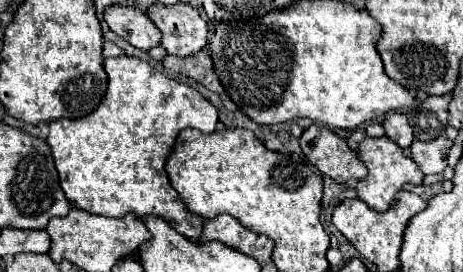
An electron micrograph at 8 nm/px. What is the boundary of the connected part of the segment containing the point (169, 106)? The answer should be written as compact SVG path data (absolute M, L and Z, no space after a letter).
M131 56L105 58L105 72L109 76L107 94L91 114L79 120L63 118L63 120L53 120L49 124L51 130L47 136L47 144L51 148L55 168L59 172L61 188L75 206L91 214L113 216L113 218L123 218L125 214L135 214L135 216L157 214L163 216L173 226L173 230L197 242L205 220L193 214L183 204L181 196L169 182L169 176L165 172L165 162L173 152L177 134L183 128L209 130L209 132L217 130L219 122L217 108L209 100L205 100L193 86L157 72L153 66L149 66L145 60L139 58Z

